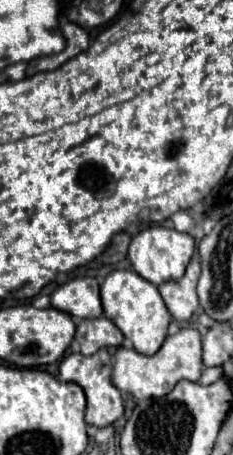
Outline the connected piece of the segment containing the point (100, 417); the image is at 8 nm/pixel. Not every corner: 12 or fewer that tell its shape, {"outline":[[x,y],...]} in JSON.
{"outline":[[75,352],[59,364],[63,382],[87,396],[87,424],[105,428],[123,416],[111,382],[111,356]]}

